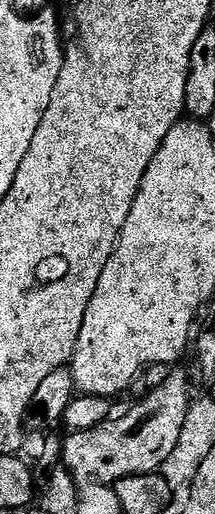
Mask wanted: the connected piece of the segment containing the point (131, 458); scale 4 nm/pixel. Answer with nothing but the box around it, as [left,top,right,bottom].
[59,372,190,486]

